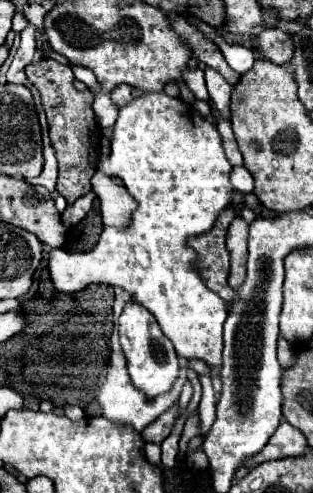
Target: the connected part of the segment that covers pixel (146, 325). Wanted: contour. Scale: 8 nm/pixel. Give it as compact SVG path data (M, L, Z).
M133 300L127 302L119 318L119 340L121 340L123 354L127 358L131 382L135 384L137 390L147 394L149 398L155 398L173 388L175 380L179 378L179 362L171 346L171 340L161 332L153 314L147 314L147 310L143 306L137 306L137 302Z

